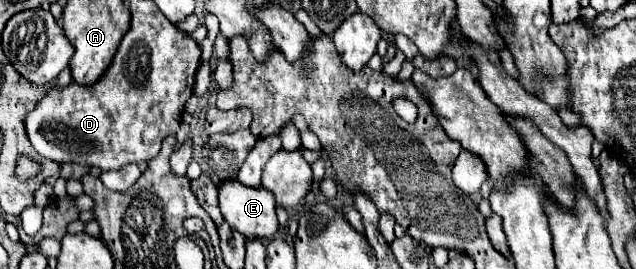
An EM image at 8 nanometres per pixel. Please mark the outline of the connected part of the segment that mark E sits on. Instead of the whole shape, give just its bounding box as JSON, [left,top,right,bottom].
[218,181,278,239]

